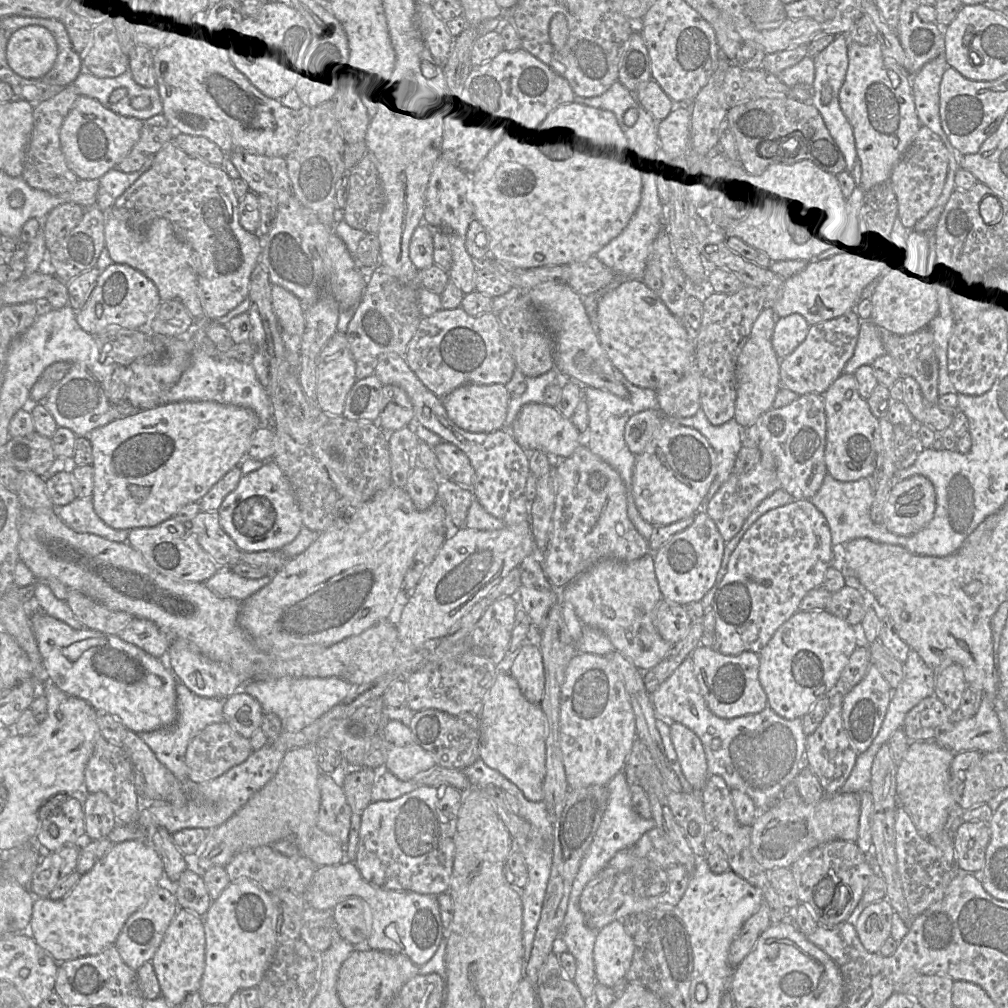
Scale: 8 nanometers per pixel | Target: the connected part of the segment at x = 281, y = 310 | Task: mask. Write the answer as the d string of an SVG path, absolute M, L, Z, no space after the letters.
M272 284L272 306L286 337L301 337L305 330L305 306L280 285Z

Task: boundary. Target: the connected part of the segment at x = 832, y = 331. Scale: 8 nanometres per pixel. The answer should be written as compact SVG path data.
M855 308L843 315L810 326L804 341L788 356L781 359L781 387L798 395L824 394L830 385L842 375L852 357L859 336L861 318Z

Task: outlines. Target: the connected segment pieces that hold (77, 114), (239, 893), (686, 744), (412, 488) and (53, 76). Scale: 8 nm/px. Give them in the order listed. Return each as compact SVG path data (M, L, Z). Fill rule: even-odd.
M79 96L67 114L60 129L60 144L69 168L80 180L100 179L128 155L140 137L143 121L124 117L105 108L98 100Z
M241 879L236 882L231 882L220 894L220 896L213 900L210 908L203 917L204 928L205 928L205 938L206 938L206 947L205 947L205 969L201 979L201 986L199 988L199 993L205 1002L205 1004L223 1004L227 1005L233 995L239 990L256 987L262 981L265 976L266 971L268 970L276 949L279 945L277 936L276 936L276 908L271 899L271 895L263 890L259 885L249 879Z
M672 722L670 723L671 740L686 780L695 792L701 792L707 778L709 777L706 754L699 737L686 726Z
M420 465L410 474L404 488L418 510L428 509L437 500L437 485L434 478Z
M7 16L7 17L13 17L14 21L17 21L16 25L19 25L18 29L26 26L42 26L48 29L54 35L58 48L58 54L52 69L47 74L45 74L45 76L43 76L43 78L41 79L44 83L49 85L58 85L66 87L75 81L78 75L82 72L82 59L81 56L73 49L68 32L60 20L32 16Z

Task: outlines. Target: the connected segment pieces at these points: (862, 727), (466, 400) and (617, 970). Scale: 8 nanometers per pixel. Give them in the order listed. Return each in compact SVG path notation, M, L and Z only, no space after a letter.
M870 665L865 677L843 696L842 720L858 754L866 751L877 736L892 697L892 689L877 667Z
M465 384L441 398L449 419L459 428L489 433L504 428L511 395L504 384Z
M615 920L596 933L593 949L596 983L612 988L616 982L625 978L634 953L633 937L628 935L620 920Z

